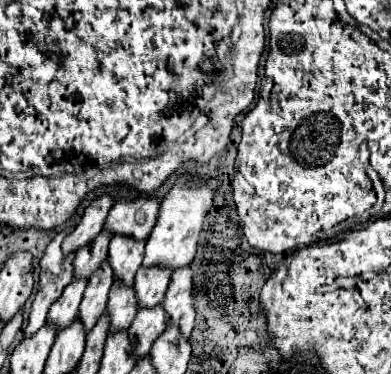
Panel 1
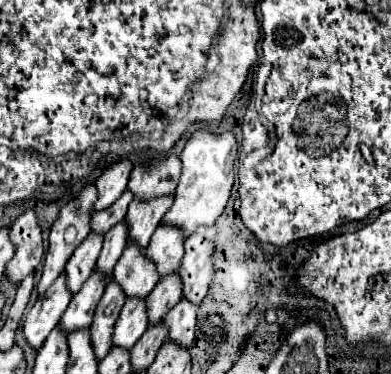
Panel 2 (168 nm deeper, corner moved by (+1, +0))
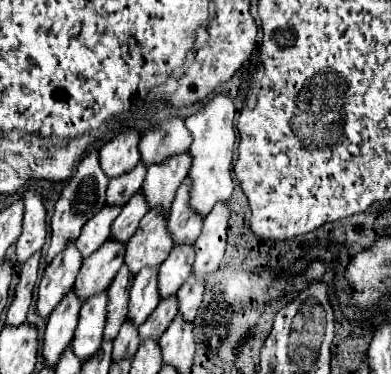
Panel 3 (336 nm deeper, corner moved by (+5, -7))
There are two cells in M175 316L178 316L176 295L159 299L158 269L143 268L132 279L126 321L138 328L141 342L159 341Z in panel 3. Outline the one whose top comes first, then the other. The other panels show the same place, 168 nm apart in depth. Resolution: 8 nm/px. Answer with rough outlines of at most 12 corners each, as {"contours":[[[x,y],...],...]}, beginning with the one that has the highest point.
{"contours":[[[158,269],[132,279],[126,321],[140,328],[159,305]],[[176,295],[159,305],[138,328],[140,341],[155,340],[178,316]]]}

